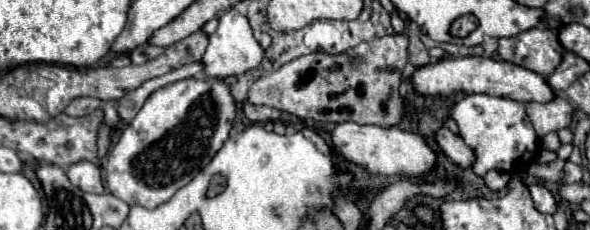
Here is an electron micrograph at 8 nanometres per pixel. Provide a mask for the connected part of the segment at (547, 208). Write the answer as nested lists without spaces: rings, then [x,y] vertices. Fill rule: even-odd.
[[[532,185],[530,187],[530,193],[532,193],[532,199],[534,199],[534,207],[540,211],[540,213],[556,213],[558,209],[558,203],[554,199],[554,195],[546,189],[546,187],[540,187],[540,185]]]

